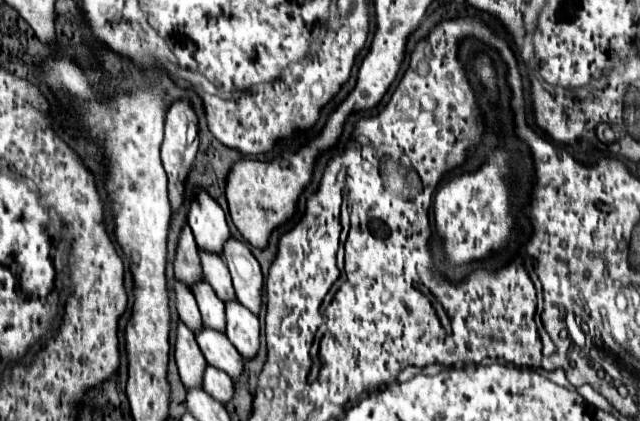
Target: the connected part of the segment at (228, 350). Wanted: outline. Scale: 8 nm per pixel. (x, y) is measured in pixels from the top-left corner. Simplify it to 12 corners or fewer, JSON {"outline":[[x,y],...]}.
{"outline":[[201,325],[195,339],[209,365],[231,379],[243,357],[225,333]]}

